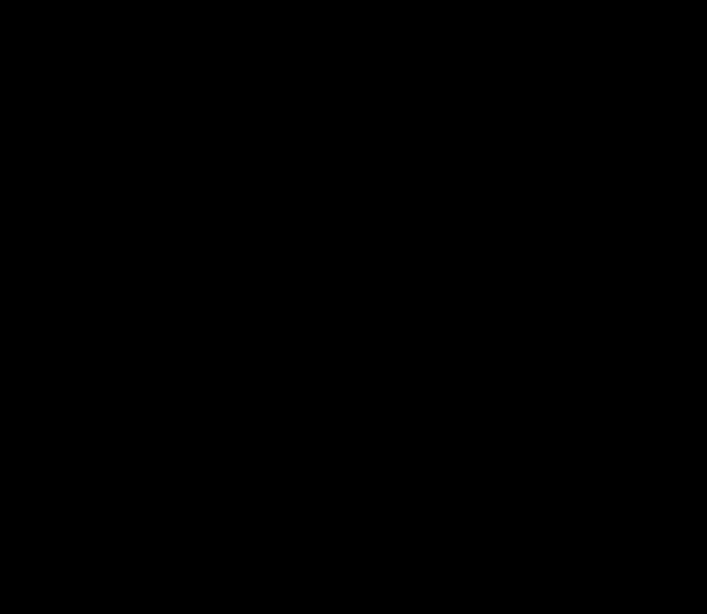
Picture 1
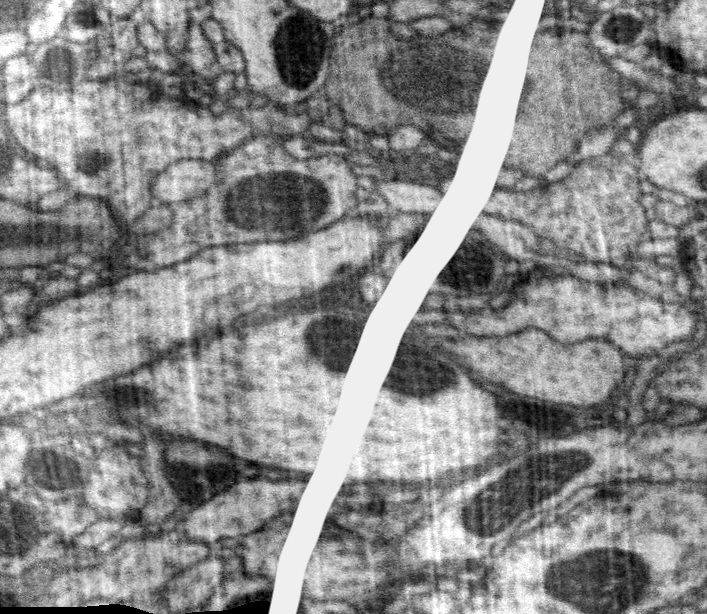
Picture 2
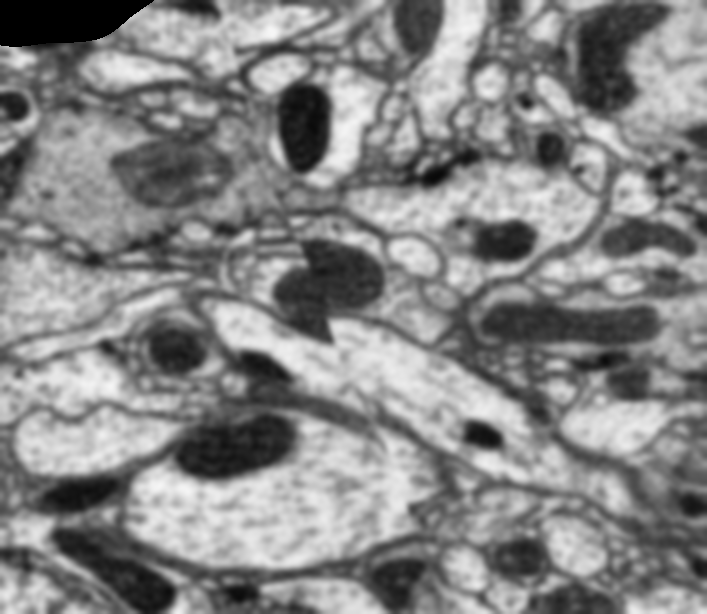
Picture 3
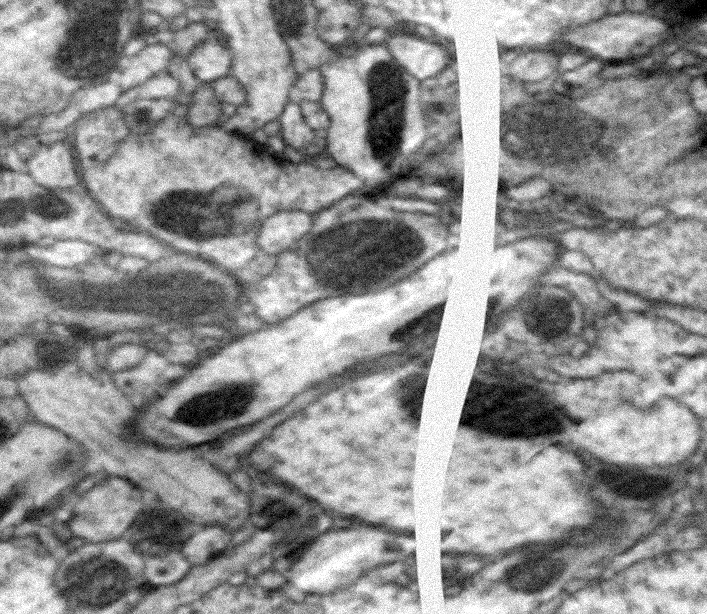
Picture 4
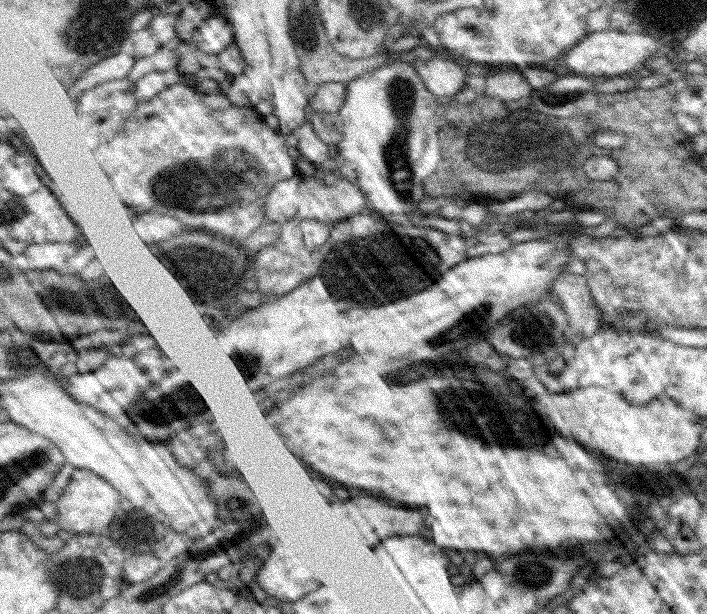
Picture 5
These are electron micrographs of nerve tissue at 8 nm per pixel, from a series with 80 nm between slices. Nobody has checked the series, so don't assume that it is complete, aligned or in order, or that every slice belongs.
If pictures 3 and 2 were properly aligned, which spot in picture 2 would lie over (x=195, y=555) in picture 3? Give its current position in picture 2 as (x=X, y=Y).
(x=437, y=477)

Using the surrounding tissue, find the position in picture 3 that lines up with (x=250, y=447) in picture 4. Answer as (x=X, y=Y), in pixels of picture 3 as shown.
(x=434, y=471)

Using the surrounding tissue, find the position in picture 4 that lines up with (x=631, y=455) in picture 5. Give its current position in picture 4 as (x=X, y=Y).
(x=631, y=461)

